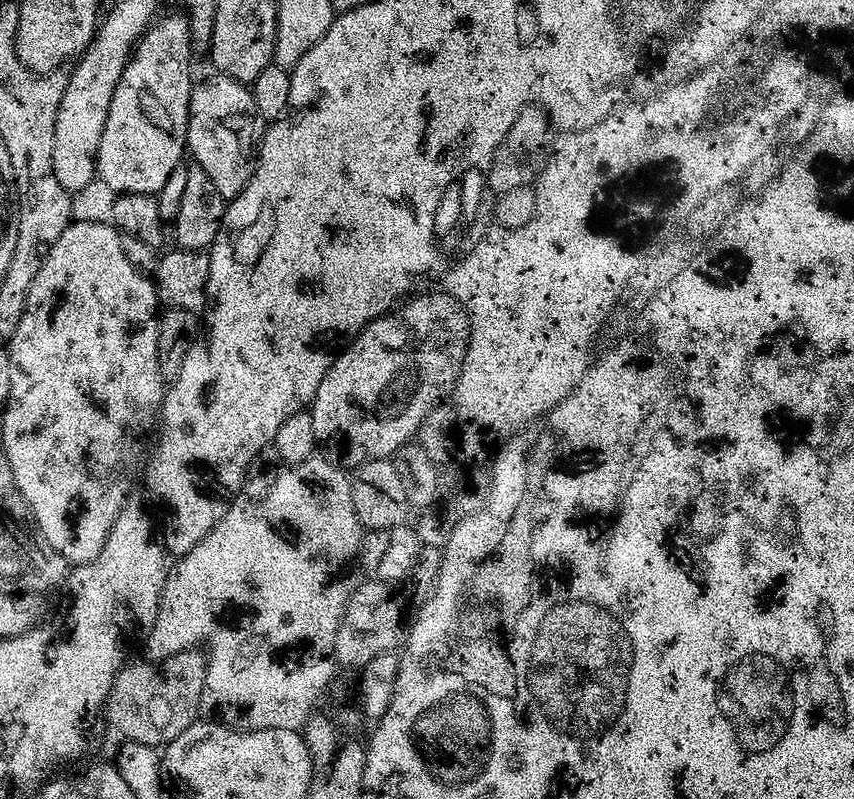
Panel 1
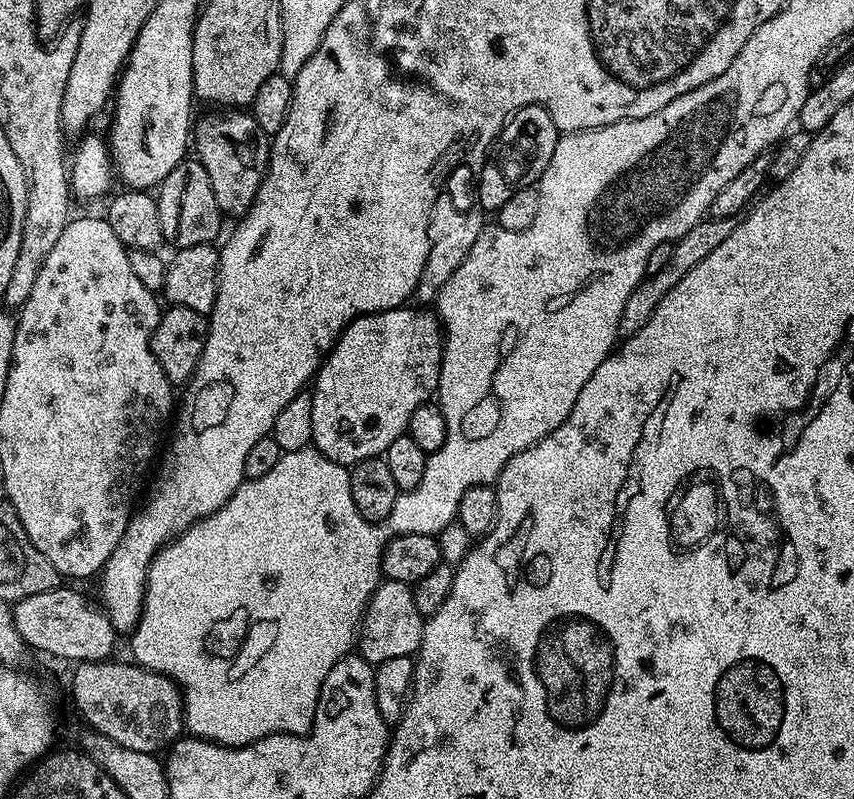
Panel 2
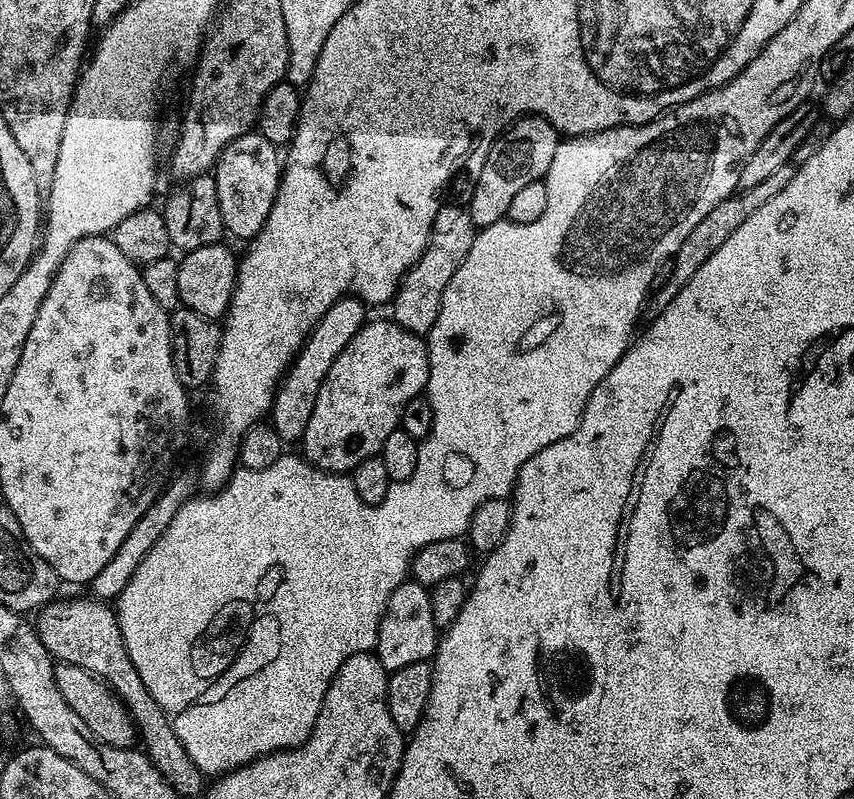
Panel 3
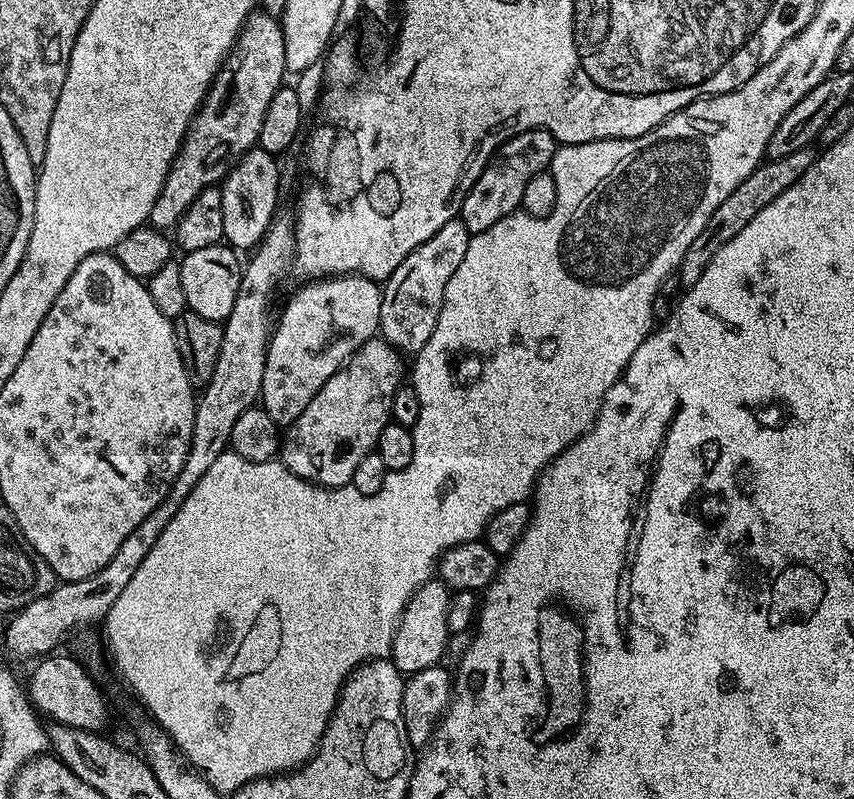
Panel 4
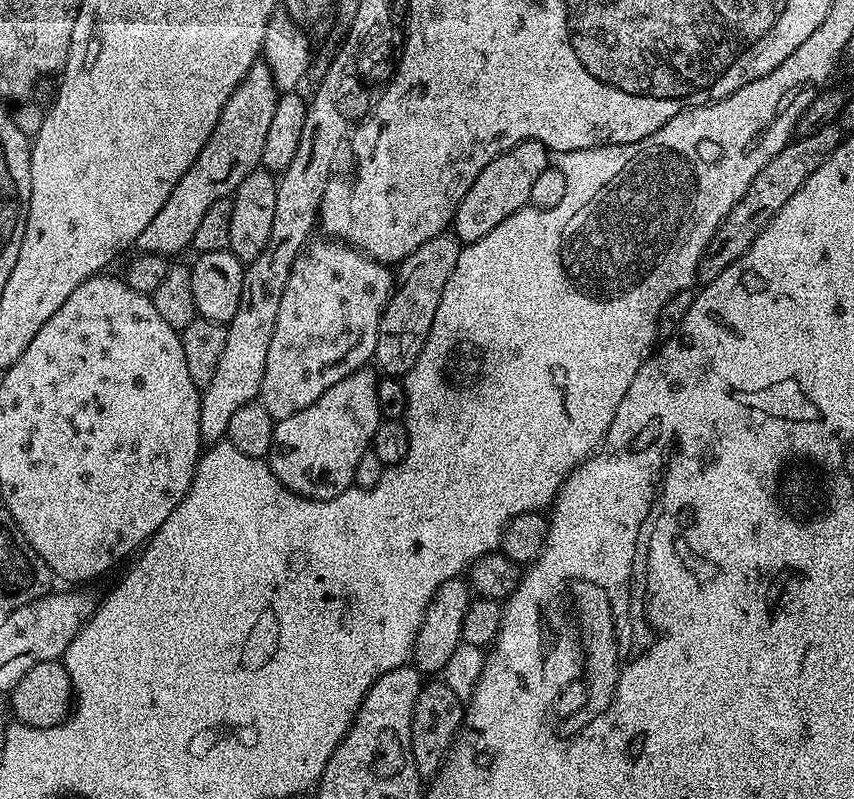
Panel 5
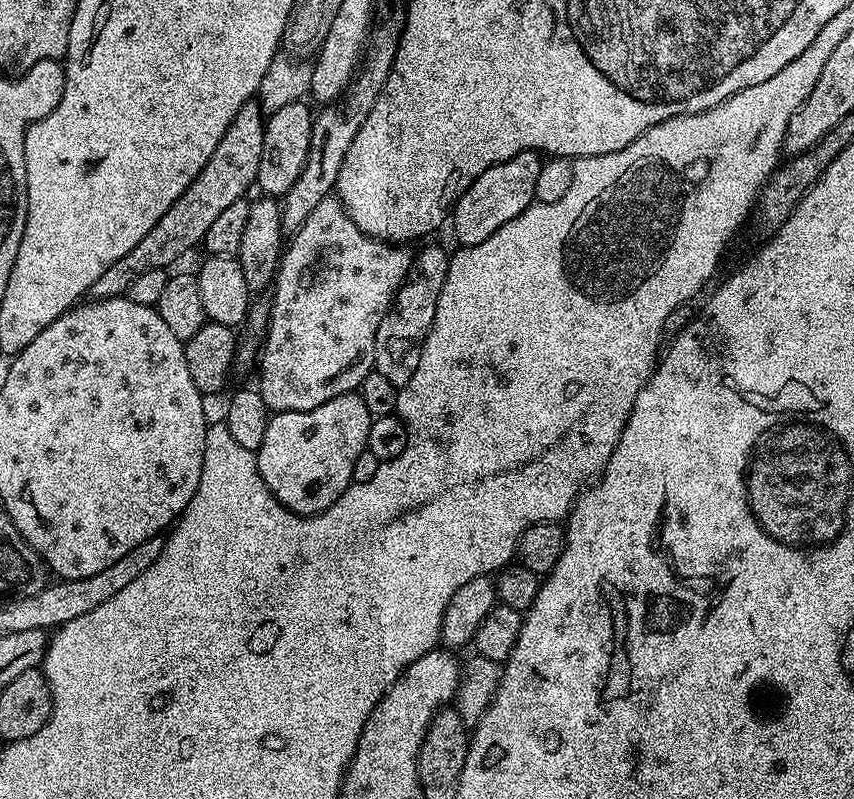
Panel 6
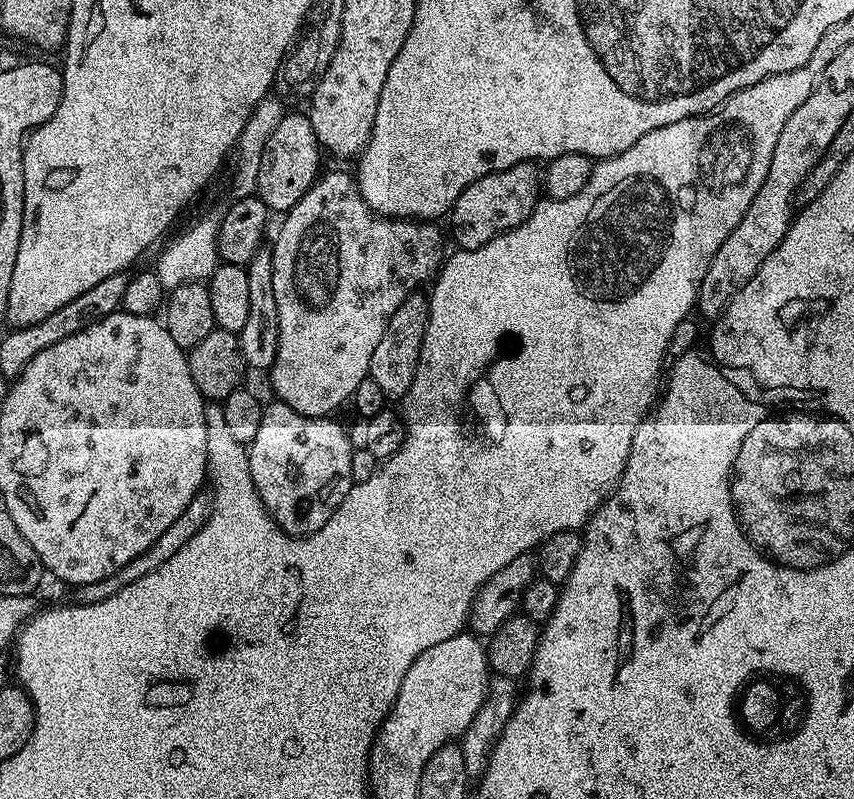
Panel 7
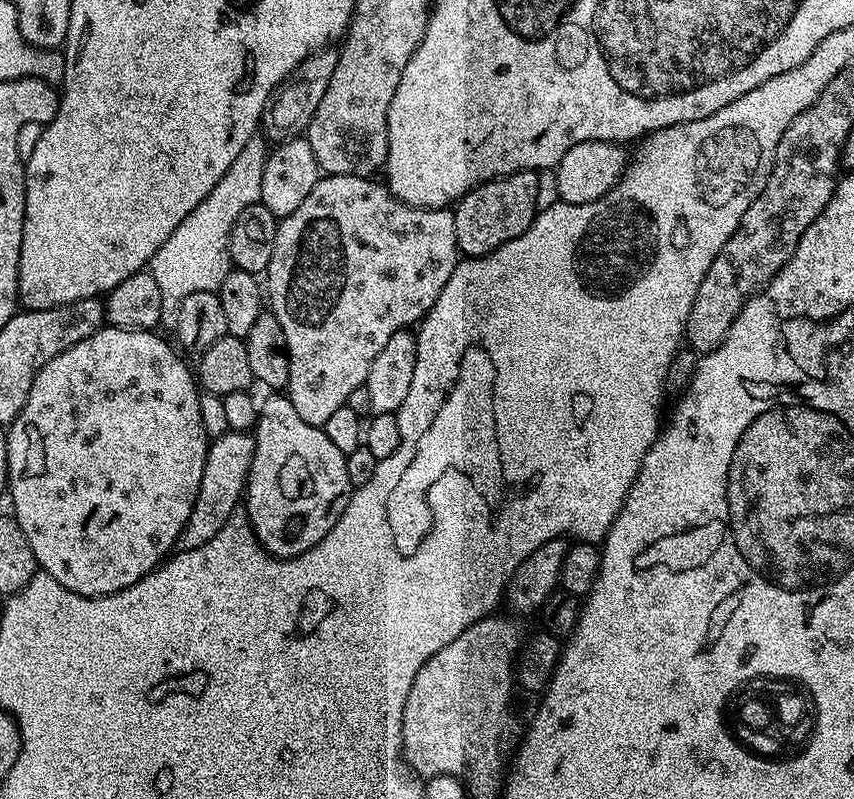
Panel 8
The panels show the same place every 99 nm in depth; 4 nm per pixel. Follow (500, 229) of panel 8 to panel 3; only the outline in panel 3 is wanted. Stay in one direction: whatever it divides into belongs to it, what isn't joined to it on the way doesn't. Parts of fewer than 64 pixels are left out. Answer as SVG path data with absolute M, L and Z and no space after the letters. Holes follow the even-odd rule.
M521 116L487 145L484 165L476 176L472 197L466 201L468 213L477 229L505 219L510 210L510 201L525 186L530 186L530 182L543 180L550 170L550 162L554 162L554 150L558 150L561 139L561 133L545 116Z

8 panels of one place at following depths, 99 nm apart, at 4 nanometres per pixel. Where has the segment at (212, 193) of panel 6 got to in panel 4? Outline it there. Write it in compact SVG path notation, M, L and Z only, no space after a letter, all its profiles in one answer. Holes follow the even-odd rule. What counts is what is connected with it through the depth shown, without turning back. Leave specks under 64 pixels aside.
M263 10L252 12L238 34L236 45L225 58L224 67L212 80L210 90L188 128L180 153L174 158L166 174L166 182L162 182L162 194L158 194L154 202L154 210L150 210L148 215L148 224L151 227L161 230L175 229L182 216L190 210L190 204L194 202L194 198L198 198L202 190L217 187L240 157L251 148L257 147L262 130L262 118L266 118L270 98L274 98L274 94L285 83L284 76L286 77L286 46L280 23L277 17Z

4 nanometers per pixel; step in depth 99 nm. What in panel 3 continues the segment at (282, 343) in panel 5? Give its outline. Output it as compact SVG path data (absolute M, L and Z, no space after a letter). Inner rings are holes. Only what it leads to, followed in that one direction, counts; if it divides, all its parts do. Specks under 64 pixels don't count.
M345 298L334 302L334 306L330 306L326 314L322 314L322 318L314 326L308 339L293 356L279 388L276 389L270 413L272 428L280 435L281 440L299 441L303 437L306 426L310 422L310 414L314 414L314 402L318 398L318 390L322 390L322 382L330 366L334 366L334 358L342 354L346 342L350 342L350 338L354 338L354 334L358 334L358 330L366 322L364 311L366 305L359 298Z

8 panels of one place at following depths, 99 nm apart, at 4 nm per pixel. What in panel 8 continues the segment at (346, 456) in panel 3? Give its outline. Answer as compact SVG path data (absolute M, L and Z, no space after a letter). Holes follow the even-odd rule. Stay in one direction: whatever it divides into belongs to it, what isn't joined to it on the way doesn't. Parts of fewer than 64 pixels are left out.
M268 394L258 404L258 415L254 429L256 445L246 485L246 515L256 540L272 556L300 556L310 550L338 522L340 513L348 505L350 485L346 474L346 453L338 450L334 442L324 433L323 427L302 422L289 402L287 395Z

